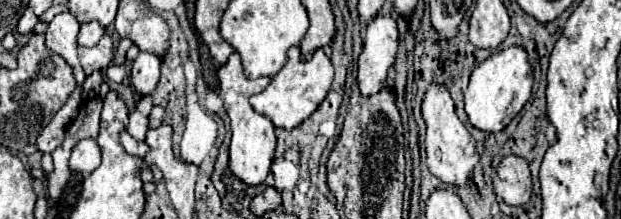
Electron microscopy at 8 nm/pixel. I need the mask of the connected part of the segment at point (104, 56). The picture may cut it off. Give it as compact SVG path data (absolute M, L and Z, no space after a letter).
M103 36L93 48L79 48L79 64L87 74L95 68L107 68L113 60L113 42L111 36Z

